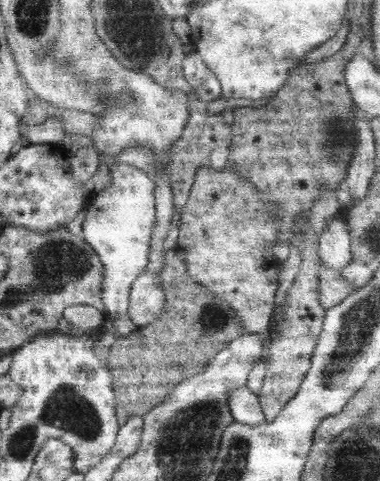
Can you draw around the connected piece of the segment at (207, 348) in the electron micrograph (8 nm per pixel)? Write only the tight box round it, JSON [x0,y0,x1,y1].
[106,223,246,426]

